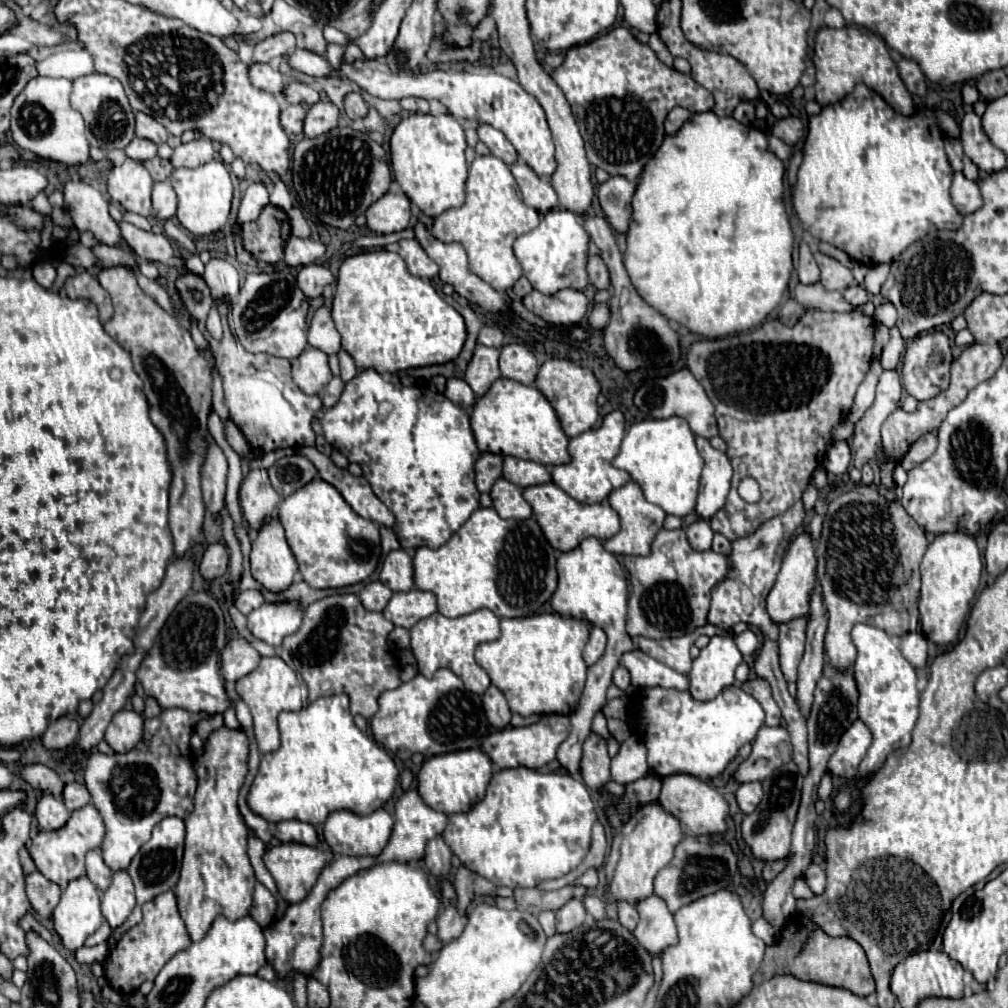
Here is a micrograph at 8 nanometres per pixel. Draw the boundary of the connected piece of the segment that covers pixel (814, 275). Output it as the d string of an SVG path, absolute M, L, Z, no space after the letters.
M806 242L800 244L800 264L798 264L798 276L802 284L814 284L820 280L820 270L818 264L812 258L812 252Z

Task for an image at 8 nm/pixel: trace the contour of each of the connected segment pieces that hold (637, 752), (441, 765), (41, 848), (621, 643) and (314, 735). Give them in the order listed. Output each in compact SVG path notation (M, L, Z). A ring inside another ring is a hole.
M630 736L626 742L622 742L618 754L612 758L610 772L612 780L618 784L630 784L638 778L644 778L650 772L644 742L636 736Z
M460 750L460 752L450 752L450 754L440 754L440 756L432 756L428 758L420 772L418 772L418 794L420 798L434 810L442 810L444 814L456 814L456 812L466 812L470 810L476 802L480 802L484 798L486 786L492 778L492 762L490 758L480 752L480 750Z
M88 804L80 810L74 810L70 820L62 828L52 830L52 832L38 832L38 836L32 840L28 850L30 850L30 856L32 856L38 872L42 872L48 880L56 882L60 888L66 888L70 880L86 874L84 856L88 850L100 848L102 840L104 840L102 816L92 804Z
M586 538L582 540L574 550L560 554L558 558L558 586L556 592L550 598L550 604L554 612L578 620L586 620L594 626L600 626L608 634L608 646L604 656L588 668L588 680L586 688L582 692L578 708L570 714L570 736L562 742L558 748L558 760L560 764L570 772L576 774L580 770L580 760L582 760L582 744L590 734L592 718L602 706L606 704L606 690L612 684L612 672L620 664L620 656L624 652L634 650L634 644L626 632L626 606L628 600L628 590L626 590L626 574L620 562L616 560L614 554L606 552L602 542L598 538Z
M348 696L318 698L298 712L278 716L280 748L262 754L260 770L250 786L248 808L268 822L294 818L322 824L334 810L372 814L394 794L398 768L388 752L356 728L348 710Z

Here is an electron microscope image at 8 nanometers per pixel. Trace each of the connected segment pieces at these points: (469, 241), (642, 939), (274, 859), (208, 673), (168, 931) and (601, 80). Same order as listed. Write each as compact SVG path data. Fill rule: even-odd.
M476 156L466 182L466 202L462 208L446 210L438 220L434 218L432 234L442 242L460 242L468 254L470 272L478 274L494 290L506 292L522 276L522 268L512 252L514 240L536 228L540 216L526 206L518 194L516 180L510 168L496 156Z
M658 896L638 902L636 910L640 914L640 922L634 936L642 948L646 948L650 954L660 954L666 950L666 946L674 946L678 942L674 916Z
M278 844L278 846L272 846L266 850L266 854L262 856L264 860L264 866L266 870L272 874L274 882L276 882L276 888L278 888L278 894L282 900L286 900L288 904L296 904L296 902L302 902L308 892L312 890L312 886L316 884L316 878L318 874L322 872L322 868L330 862L332 854L330 852L322 852L314 846L306 846L306 844Z
M192 592L166 620L150 654L138 668L138 682L148 696L154 696L162 708L184 708L188 712L206 712L210 716L226 712L232 704L218 674L220 650L226 646L226 624L220 602L208 592Z
M166 892L160 894L156 900L146 902L142 906L142 922L132 926L118 942L118 950L116 946L110 950L106 962L104 962L104 976L108 980L108 984L122 994L132 994L140 988L142 982L146 980L154 980L160 972L160 968L178 952L186 950L186 946L190 946L190 936L186 932L186 926L180 918L178 912L178 904L176 904L176 896L174 892Z
M614 28L612 32L588 44L570 48L564 54L564 62L554 68L550 76L562 88L574 112L586 146L588 162L596 168L606 170L610 176L630 178L630 182L638 180L644 164L658 150L658 144L664 138L664 120L674 106L684 106L692 112L708 112L714 106L714 96L706 88L698 86L698 82L694 82L690 74L682 74L660 62L656 52L650 46L640 44L628 28Z

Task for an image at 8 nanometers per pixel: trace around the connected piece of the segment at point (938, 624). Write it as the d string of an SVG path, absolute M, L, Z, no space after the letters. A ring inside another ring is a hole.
M960 532L938 534L920 562L920 572L922 572L920 594L922 632L936 646L948 646L958 638L966 612L970 610L970 602L980 584L982 560L974 538Z

